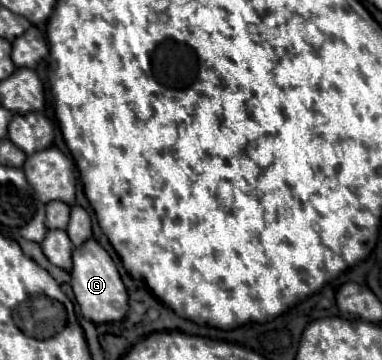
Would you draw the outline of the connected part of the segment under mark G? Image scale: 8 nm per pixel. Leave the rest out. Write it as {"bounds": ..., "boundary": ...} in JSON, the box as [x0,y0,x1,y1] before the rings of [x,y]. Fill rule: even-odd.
{"bounds":[72,242,128,324],"boundary":[[[84,242],[82,246],[74,248],[72,252],[74,266],[72,266],[72,290],[76,296],[76,302],[80,304],[80,312],[84,318],[104,324],[104,322],[120,322],[126,316],[128,310],[128,294],[120,280],[120,274],[116,270],[114,260],[110,254],[96,242]]]}

